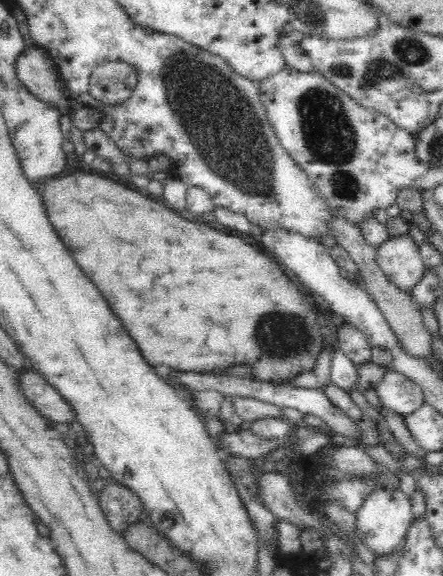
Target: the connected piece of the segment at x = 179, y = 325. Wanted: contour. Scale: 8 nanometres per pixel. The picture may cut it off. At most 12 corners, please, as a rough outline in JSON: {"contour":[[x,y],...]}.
{"contour":[[89,173],[34,187],[143,359],[313,371],[262,248]]}

